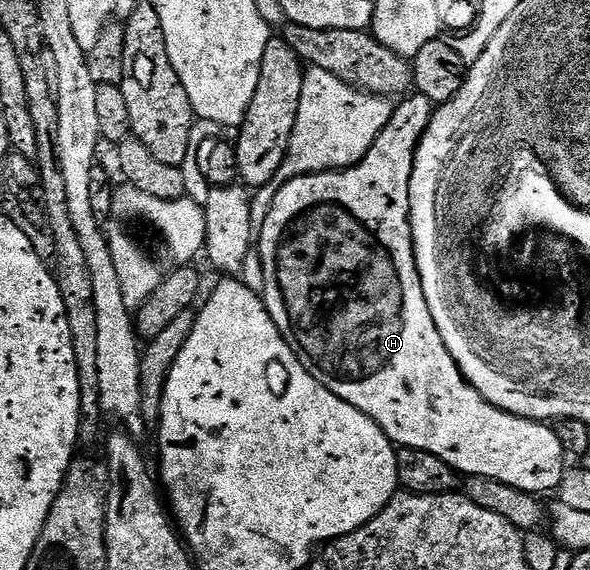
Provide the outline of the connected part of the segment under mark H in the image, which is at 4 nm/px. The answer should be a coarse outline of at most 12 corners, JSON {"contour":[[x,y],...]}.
{"contour":[[408,95],[258,229],[264,306],[393,445],[559,490],[553,426],[494,407],[426,305]]}

